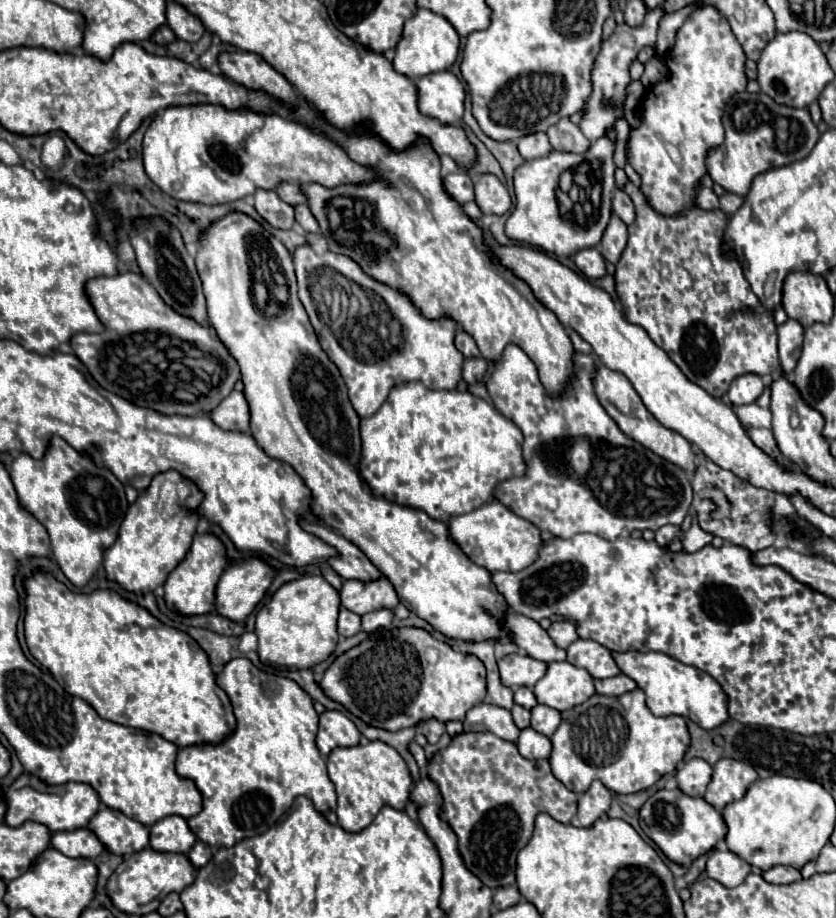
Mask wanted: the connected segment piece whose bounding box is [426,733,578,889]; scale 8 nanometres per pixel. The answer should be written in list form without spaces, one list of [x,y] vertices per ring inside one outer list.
[[[460,733],[452,737],[450,745],[436,751],[430,759],[426,777],[436,783],[442,795],[440,817],[456,833],[458,851],[464,859],[466,869],[490,889],[516,883],[516,855],[522,847],[528,845],[538,813],[548,813],[560,823],[570,823],[576,815],[578,797],[552,775],[550,763],[546,759],[524,759],[514,743],[504,741],[492,733]]]

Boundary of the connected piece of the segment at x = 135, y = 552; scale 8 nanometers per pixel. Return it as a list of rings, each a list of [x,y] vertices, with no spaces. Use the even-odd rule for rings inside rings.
[[[176,471],[156,475],[150,487],[136,499],[134,505],[130,505],[116,543],[104,551],[106,579],[116,581],[122,589],[134,591],[138,595],[150,593],[162,585],[168,573],[184,559],[192,545],[198,525],[196,507],[200,501],[202,493],[198,487],[192,481],[180,477]]]

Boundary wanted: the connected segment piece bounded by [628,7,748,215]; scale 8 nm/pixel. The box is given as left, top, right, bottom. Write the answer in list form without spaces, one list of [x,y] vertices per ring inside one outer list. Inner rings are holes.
[[[700,7],[696,9],[686,23],[680,27],[674,47],[664,55],[666,65],[670,69],[670,77],[664,83],[656,83],[646,91],[642,97],[642,113],[640,119],[644,121],[640,129],[630,131],[628,143],[628,157],[634,169],[642,175],[642,193],[648,197],[650,205],[662,215],[678,215],[682,209],[694,205],[696,197],[696,183],[702,175],[706,175],[704,157],[706,151],[714,145],[724,141],[722,129],[722,111],[726,101],[746,89],[746,75],[744,75],[744,61],[746,55],[736,41],[730,25],[724,21],[718,9],[714,7]]]

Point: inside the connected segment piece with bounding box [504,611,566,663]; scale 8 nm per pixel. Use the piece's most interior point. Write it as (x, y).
(529, 635)

